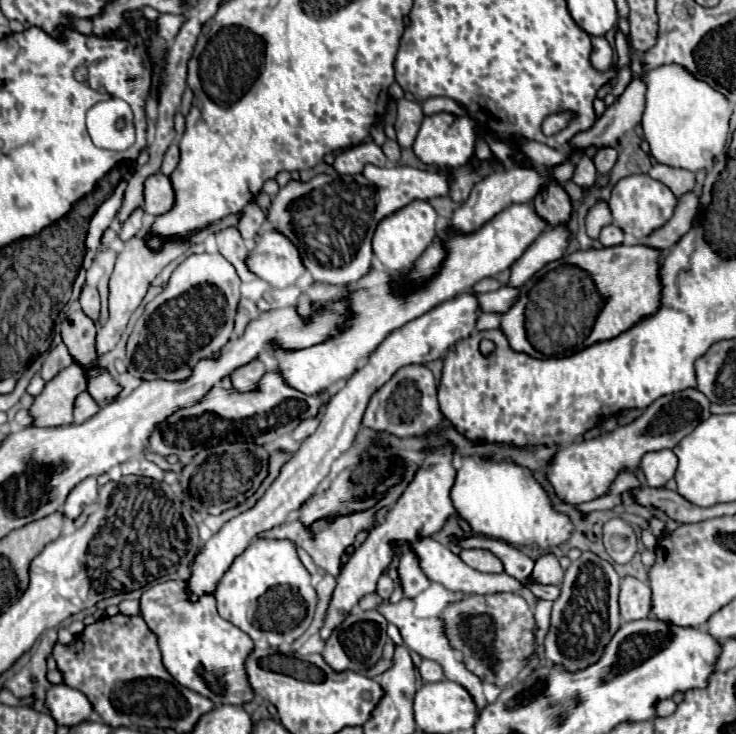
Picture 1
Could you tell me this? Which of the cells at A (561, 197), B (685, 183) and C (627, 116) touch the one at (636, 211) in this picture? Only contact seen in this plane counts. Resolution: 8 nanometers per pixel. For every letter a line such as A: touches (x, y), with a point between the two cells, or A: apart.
A: apart
B: touches (664, 185)
C: apart

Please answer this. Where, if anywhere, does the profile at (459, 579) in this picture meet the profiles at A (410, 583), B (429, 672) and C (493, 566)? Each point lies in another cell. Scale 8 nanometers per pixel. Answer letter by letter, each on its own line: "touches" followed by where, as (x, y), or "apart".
A: touches (420, 564)
B: apart
C: touches (477, 569)

